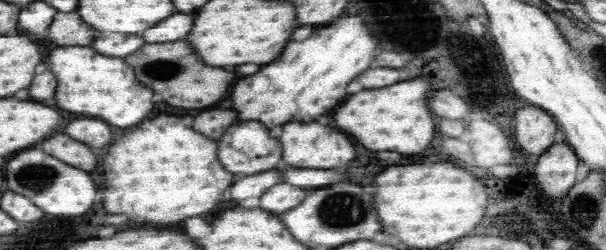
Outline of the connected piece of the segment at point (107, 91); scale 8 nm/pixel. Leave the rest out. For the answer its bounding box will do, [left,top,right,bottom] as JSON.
[49,47,155,127]

